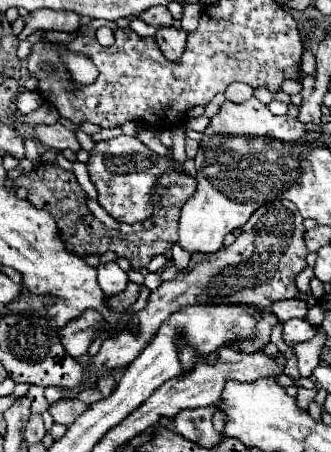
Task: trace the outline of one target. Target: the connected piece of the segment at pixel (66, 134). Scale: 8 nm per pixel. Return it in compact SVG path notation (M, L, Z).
M62 124L36 126L34 130L36 130L36 138L54 150L66 150L66 148L70 148L72 152L80 150L80 142L76 140L76 134L64 128Z

